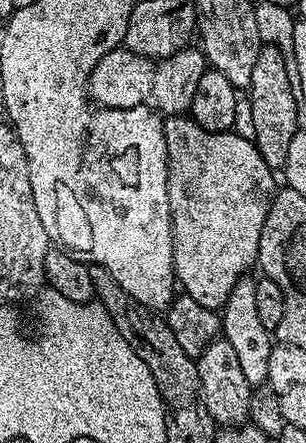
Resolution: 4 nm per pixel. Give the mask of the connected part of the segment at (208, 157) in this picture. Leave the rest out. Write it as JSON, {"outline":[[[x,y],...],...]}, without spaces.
{"outline":[[[191,116],[166,117],[163,127],[169,157],[173,270],[180,289],[191,300],[220,311],[235,284],[257,266],[263,220],[279,182],[251,138],[205,130]]]}

